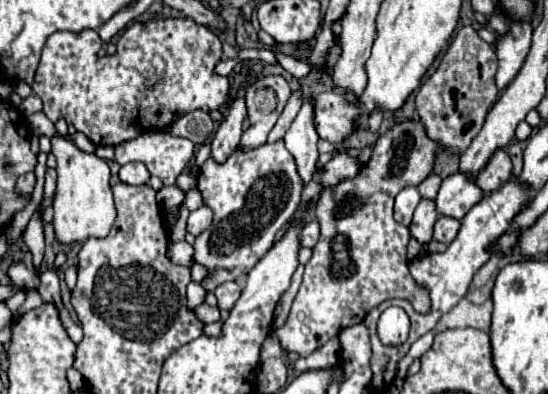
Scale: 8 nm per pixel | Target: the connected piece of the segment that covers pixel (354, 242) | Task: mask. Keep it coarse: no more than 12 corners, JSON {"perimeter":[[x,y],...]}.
{"perimeter":[[418,118],[320,194],[286,324],[308,356],[390,298],[430,312],[394,196],[446,146]]}

